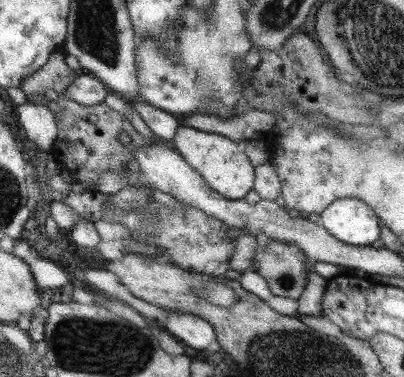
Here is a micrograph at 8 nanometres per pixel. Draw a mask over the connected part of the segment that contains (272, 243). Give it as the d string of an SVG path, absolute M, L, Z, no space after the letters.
M270 240L265 250L256 250L250 270L265 279L272 295L295 300L308 281L306 259L293 242Z

